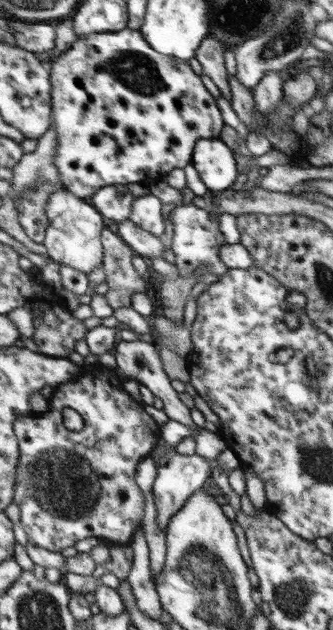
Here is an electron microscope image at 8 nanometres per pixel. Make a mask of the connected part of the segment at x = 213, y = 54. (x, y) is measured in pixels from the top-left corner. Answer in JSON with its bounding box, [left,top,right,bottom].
[196,36,231,99]

